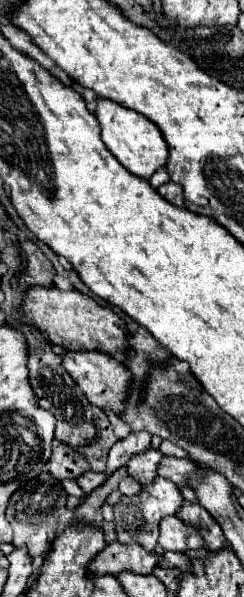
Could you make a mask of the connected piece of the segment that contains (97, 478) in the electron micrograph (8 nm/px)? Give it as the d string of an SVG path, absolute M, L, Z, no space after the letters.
M86 471L82 477L80 477L80 487L84 493L92 493L96 487L100 487L104 481L108 479L106 473L94 473L94 471Z

